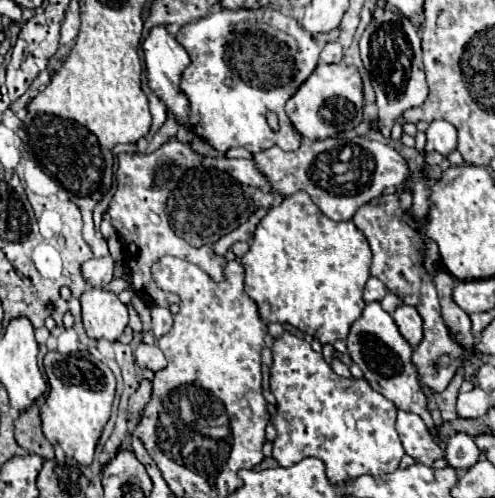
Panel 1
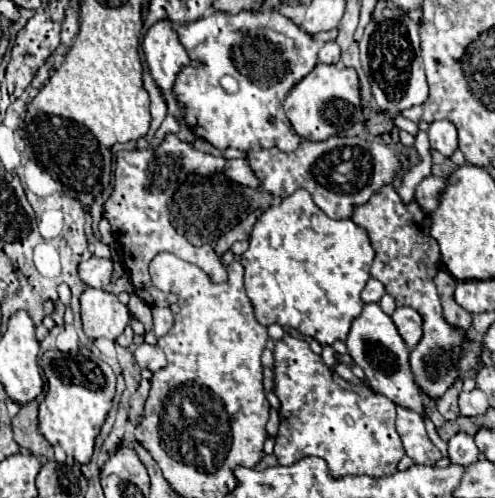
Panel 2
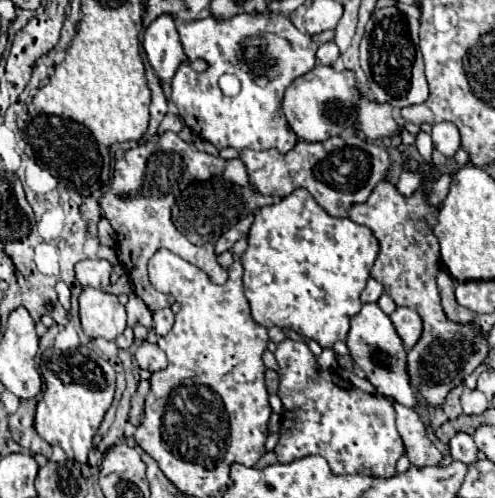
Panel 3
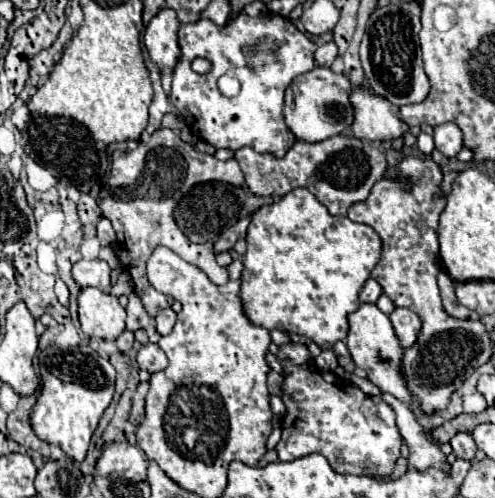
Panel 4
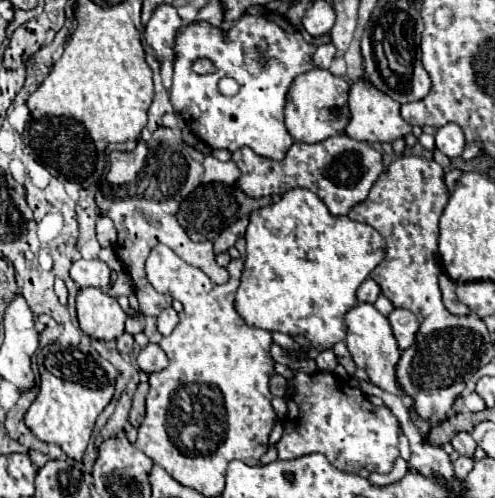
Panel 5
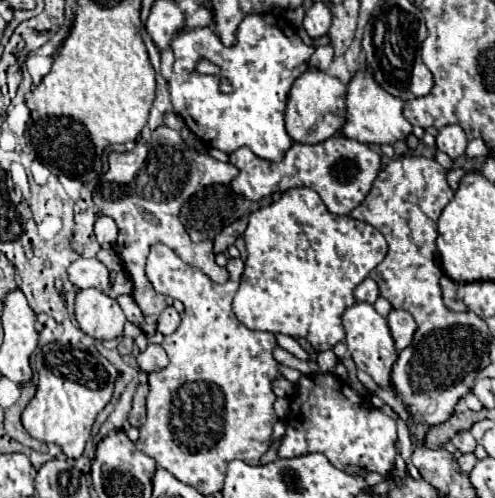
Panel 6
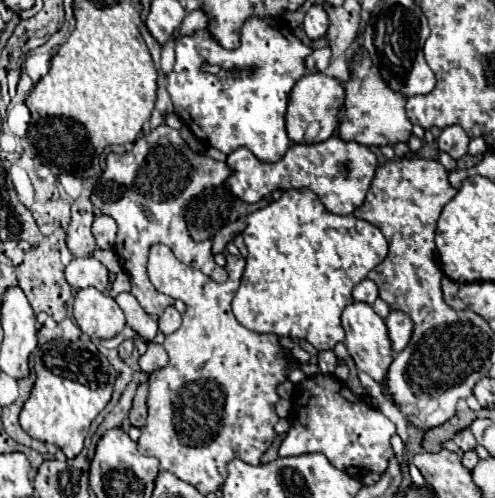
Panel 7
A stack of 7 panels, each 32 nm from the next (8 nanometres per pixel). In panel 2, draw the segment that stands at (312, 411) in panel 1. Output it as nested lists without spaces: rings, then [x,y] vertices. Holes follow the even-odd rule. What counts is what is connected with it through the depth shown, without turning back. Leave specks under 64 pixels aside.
[[[284,334],[282,340],[274,346],[274,394],[280,400],[278,410],[278,436],[274,444],[274,456],[282,466],[290,466],[306,456],[318,456],[324,458],[330,470],[332,478],[344,478],[344,476],[388,476],[396,472],[396,466],[400,458],[404,456],[404,448],[400,444],[400,436],[394,428],[396,420],[396,404],[388,400],[386,396],[380,396],[378,392],[370,390],[368,386],[348,382],[340,378],[332,368],[328,368],[322,362],[320,354],[314,354],[310,350],[310,344],[306,340],[294,338],[290,334]]]

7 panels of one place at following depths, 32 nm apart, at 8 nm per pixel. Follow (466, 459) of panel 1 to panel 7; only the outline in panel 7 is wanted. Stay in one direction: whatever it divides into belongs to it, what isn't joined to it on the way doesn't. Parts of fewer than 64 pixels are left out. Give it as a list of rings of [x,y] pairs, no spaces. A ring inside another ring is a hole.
[[[470,428],[460,430],[452,440],[454,440],[454,442],[458,444],[458,448],[460,448],[460,450],[464,450],[464,452],[468,452],[468,450],[474,450],[474,448],[476,448],[476,440],[474,440],[474,436],[472,436]]]

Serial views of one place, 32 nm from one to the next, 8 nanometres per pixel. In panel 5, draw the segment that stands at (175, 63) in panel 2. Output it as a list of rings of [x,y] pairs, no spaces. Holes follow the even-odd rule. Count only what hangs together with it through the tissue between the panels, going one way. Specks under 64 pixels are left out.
[[[162,4],[160,8],[156,8],[150,22],[146,24],[146,30],[144,30],[146,42],[154,50],[154,56],[160,64],[166,58],[170,58],[170,60],[176,58],[174,42],[176,42],[176,32],[182,24],[184,22],[180,20],[176,8],[168,6],[168,4]]]

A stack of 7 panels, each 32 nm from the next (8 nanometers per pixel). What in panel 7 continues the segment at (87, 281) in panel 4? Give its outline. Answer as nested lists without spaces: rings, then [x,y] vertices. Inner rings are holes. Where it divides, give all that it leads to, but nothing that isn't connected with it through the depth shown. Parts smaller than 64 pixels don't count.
[[[88,256],[88,258],[74,258],[66,266],[66,280],[76,290],[94,286],[96,290],[104,292],[106,286],[108,286],[108,270],[106,270],[106,266],[102,262],[98,262],[92,256]]]

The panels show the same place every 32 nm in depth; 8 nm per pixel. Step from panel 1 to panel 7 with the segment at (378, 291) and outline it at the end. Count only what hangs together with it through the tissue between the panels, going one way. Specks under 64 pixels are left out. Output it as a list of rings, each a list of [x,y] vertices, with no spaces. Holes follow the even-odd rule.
[[[366,278],[362,280],[354,290],[352,290],[352,296],[356,302],[366,302],[366,304],[374,304],[374,300],[378,298],[378,286]]]

